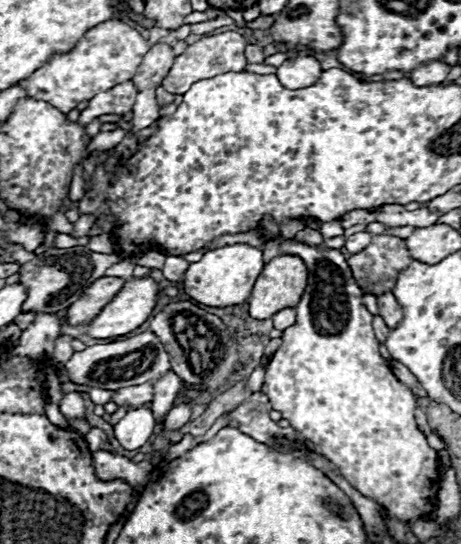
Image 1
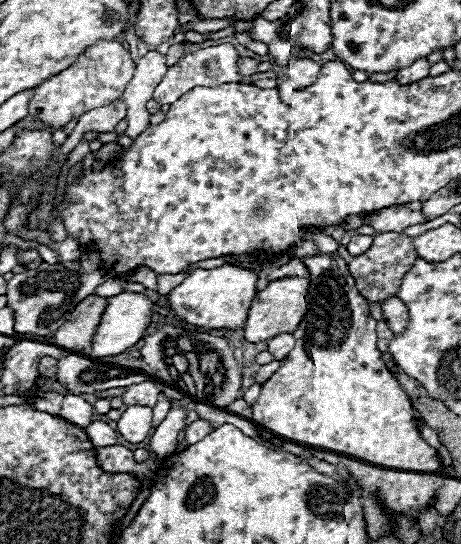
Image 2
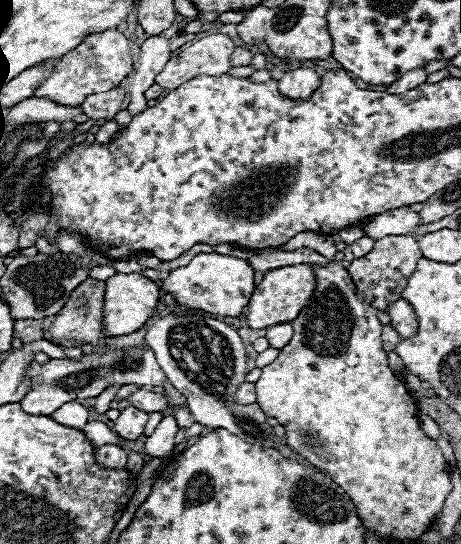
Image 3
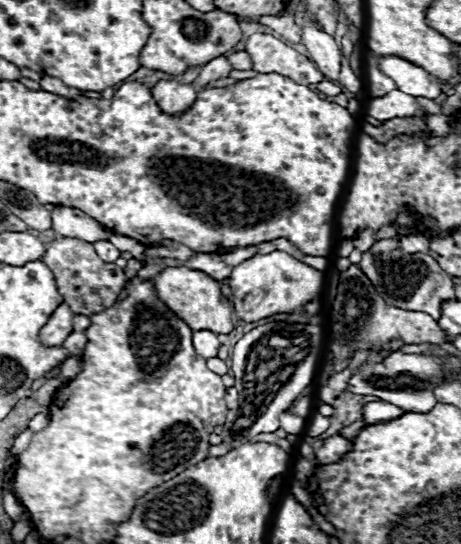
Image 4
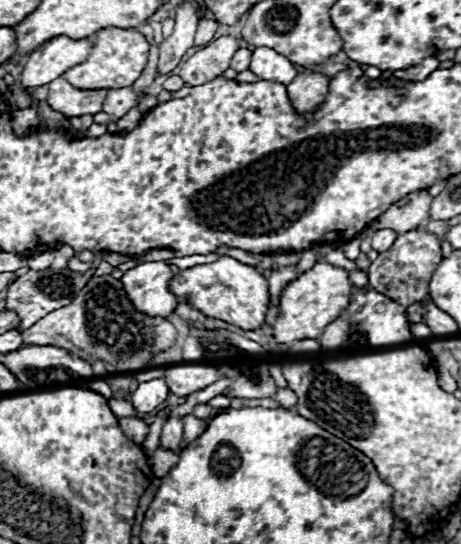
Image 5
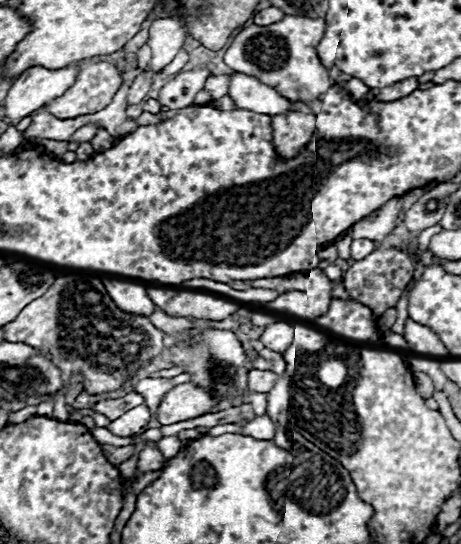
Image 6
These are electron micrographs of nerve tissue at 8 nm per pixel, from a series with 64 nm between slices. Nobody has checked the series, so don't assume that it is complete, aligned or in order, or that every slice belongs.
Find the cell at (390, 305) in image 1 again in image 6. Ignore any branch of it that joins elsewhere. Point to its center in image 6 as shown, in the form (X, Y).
(423, 343)

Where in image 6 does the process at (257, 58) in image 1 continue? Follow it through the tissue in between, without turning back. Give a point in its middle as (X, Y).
(218, 86)

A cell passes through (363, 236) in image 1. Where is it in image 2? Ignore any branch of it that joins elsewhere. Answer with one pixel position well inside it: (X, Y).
(359, 245)

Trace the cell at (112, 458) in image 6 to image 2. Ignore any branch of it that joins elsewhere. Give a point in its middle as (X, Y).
(112, 459)

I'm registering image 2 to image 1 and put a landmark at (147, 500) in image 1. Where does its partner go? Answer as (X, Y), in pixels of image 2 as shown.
(155, 492)

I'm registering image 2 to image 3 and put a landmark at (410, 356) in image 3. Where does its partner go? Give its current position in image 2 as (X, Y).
(407, 357)

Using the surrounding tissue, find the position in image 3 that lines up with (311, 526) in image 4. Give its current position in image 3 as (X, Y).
(132, 526)

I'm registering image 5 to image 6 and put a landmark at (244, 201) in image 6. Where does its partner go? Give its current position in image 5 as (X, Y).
(264, 172)

